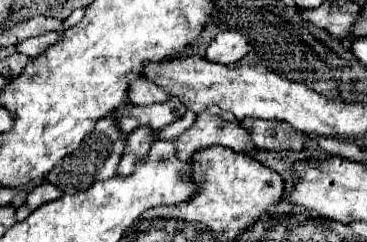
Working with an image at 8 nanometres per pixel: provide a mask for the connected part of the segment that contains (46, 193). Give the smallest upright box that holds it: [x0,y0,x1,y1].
[16,182,64,222]

